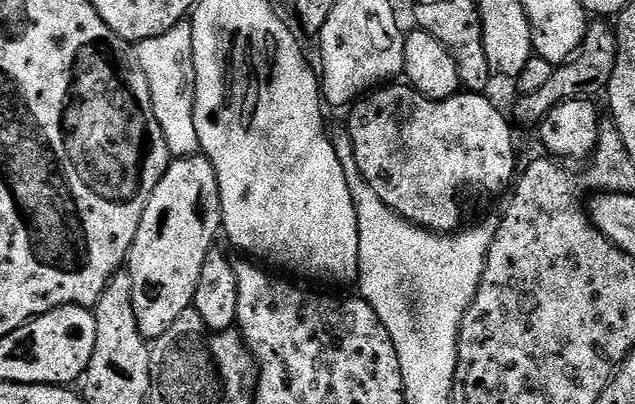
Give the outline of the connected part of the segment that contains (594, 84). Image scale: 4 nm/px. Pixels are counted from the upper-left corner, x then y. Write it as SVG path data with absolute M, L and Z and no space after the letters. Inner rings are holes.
M597 19L590 24L579 52L572 59L554 68L551 79L539 91L520 94L513 105L511 117L518 126L540 126L541 120L557 109L565 101L579 101L582 99L596 98L596 93L608 86L611 75L615 71L615 59L617 58L617 30L608 20Z

